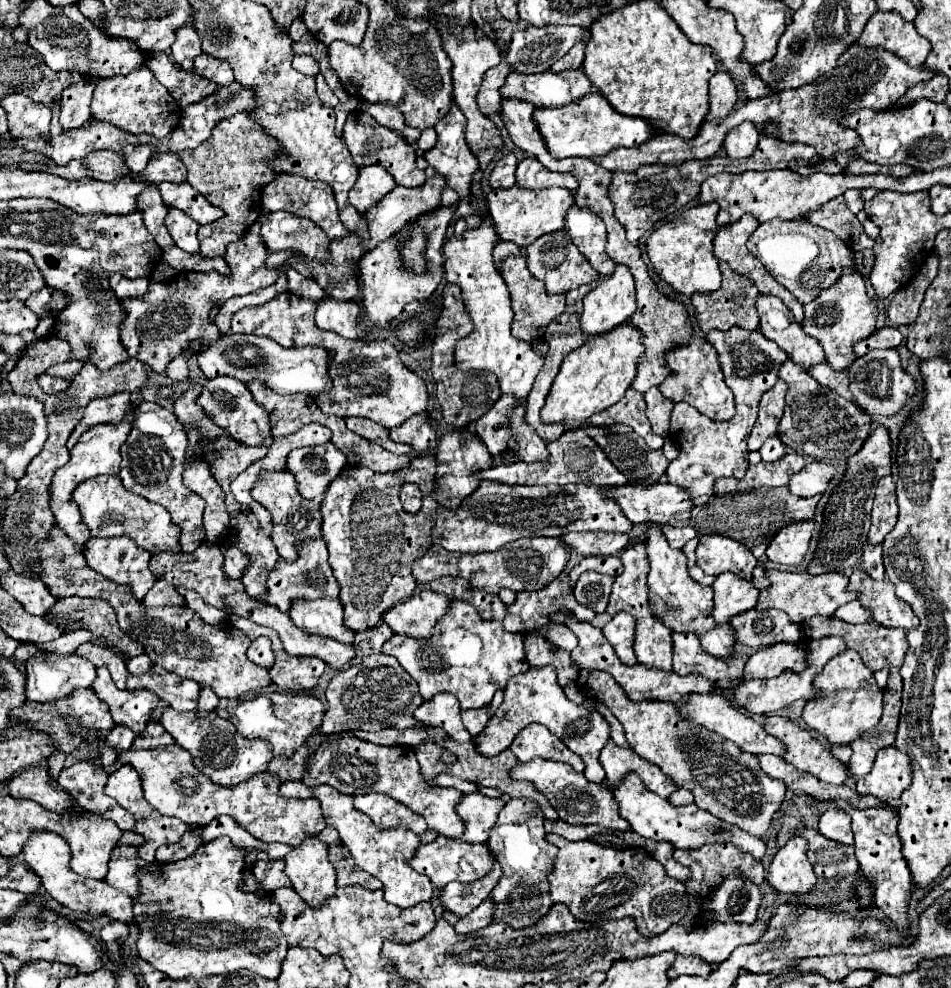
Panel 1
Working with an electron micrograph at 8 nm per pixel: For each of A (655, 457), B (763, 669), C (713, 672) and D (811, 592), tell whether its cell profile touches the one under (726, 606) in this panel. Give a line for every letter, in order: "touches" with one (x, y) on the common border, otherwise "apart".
A: apart
B: apart
C: apart
D: touches (757, 599)

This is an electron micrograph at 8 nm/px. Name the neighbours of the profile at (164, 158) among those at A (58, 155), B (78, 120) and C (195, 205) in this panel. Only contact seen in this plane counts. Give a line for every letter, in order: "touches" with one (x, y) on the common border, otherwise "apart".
A: touches (147, 163)
B: apart
C: touches (172, 181)

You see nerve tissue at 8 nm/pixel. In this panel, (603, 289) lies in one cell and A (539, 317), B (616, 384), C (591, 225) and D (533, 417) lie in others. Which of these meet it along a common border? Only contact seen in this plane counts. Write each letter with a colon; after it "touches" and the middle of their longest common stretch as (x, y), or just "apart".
A: apart
B: touches (609, 331)
C: touches (611, 273)
D: touches (583, 308)

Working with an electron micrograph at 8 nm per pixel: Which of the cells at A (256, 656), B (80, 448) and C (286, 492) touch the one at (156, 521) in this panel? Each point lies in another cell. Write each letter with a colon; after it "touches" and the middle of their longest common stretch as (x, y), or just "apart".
A: apart
B: touches (77, 503)
C: apart

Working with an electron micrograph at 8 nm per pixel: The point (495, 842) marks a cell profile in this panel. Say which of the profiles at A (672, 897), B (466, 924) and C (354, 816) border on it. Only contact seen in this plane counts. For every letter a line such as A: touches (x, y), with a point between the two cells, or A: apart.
A: touches (552, 865)
B: touches (493, 908)
C: apart

